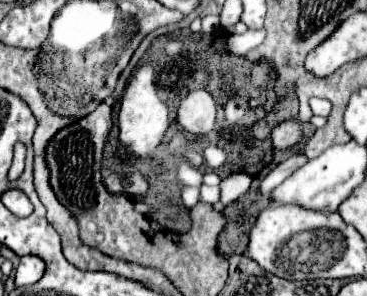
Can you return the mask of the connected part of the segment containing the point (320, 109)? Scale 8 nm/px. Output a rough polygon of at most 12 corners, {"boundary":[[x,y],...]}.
{"boundary":[[313,97],[313,115],[327,117],[331,103],[327,99]]}

